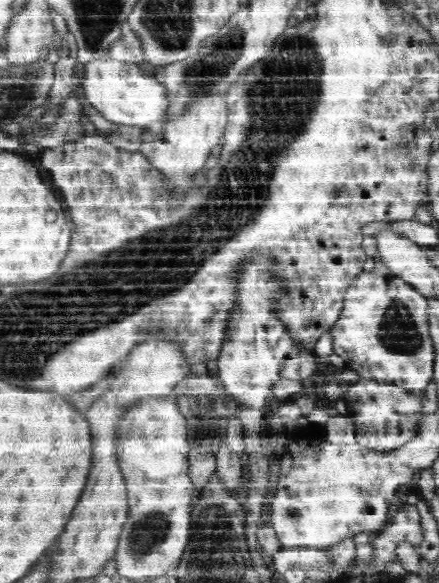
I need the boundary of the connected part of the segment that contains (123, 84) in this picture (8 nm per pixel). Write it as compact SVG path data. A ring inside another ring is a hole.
M100 59L87 67L85 92L94 110L118 125L125 125L138 131L147 129L154 122L165 121L170 110L168 88L156 76L146 74L136 63L126 63L114 59Z

